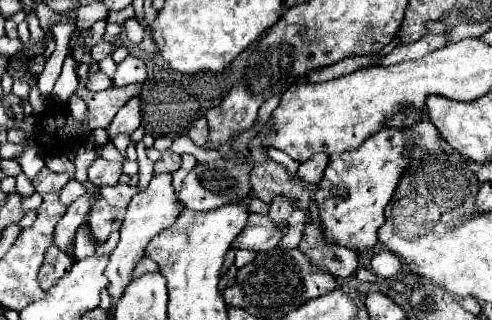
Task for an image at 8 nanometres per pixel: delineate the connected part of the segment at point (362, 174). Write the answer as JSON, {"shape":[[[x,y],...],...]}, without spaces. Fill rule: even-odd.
{"shape":[[[430,120],[416,122],[408,130],[382,128],[372,138],[364,140],[356,150],[344,154],[332,154],[314,194],[314,202],[320,212],[322,234],[334,240],[336,246],[344,246],[356,252],[366,252],[378,244],[378,228],[384,224],[384,208],[392,200],[398,180],[412,158],[420,160],[424,154],[442,152],[438,146],[440,134]]]}

